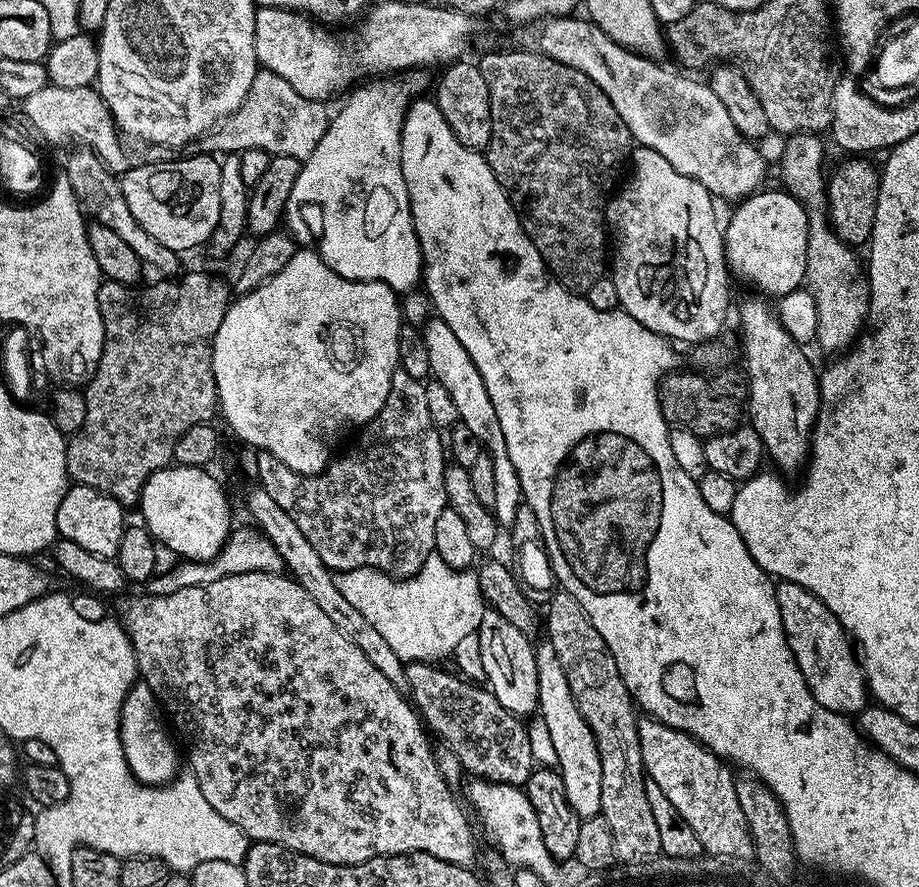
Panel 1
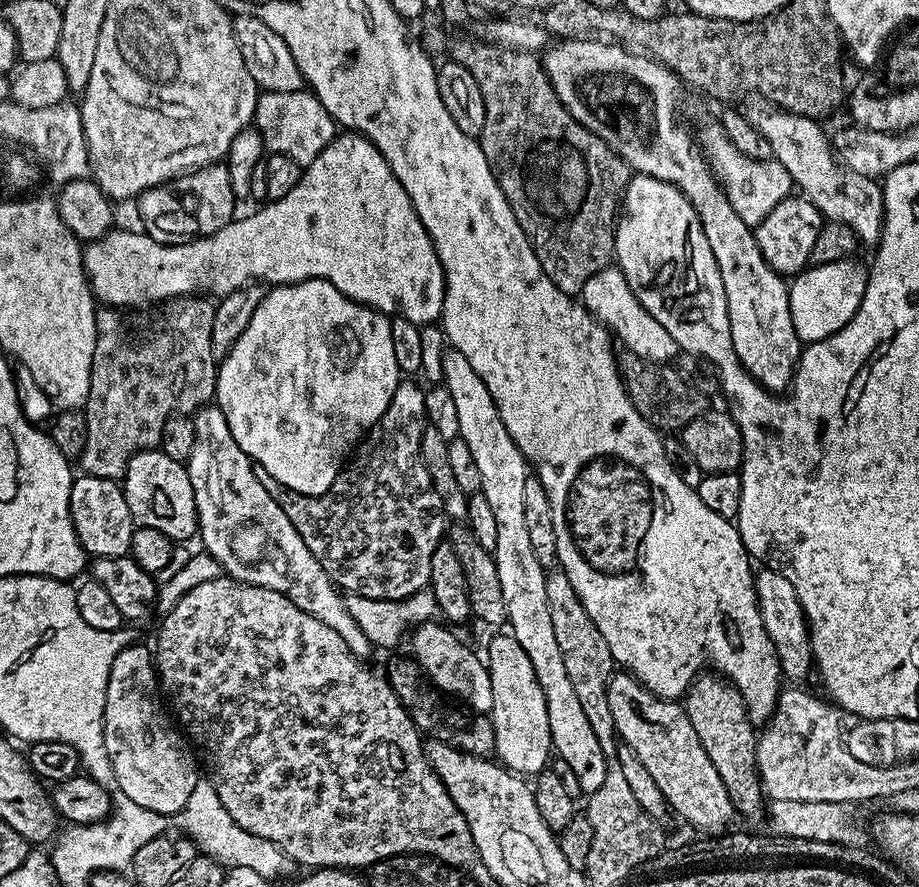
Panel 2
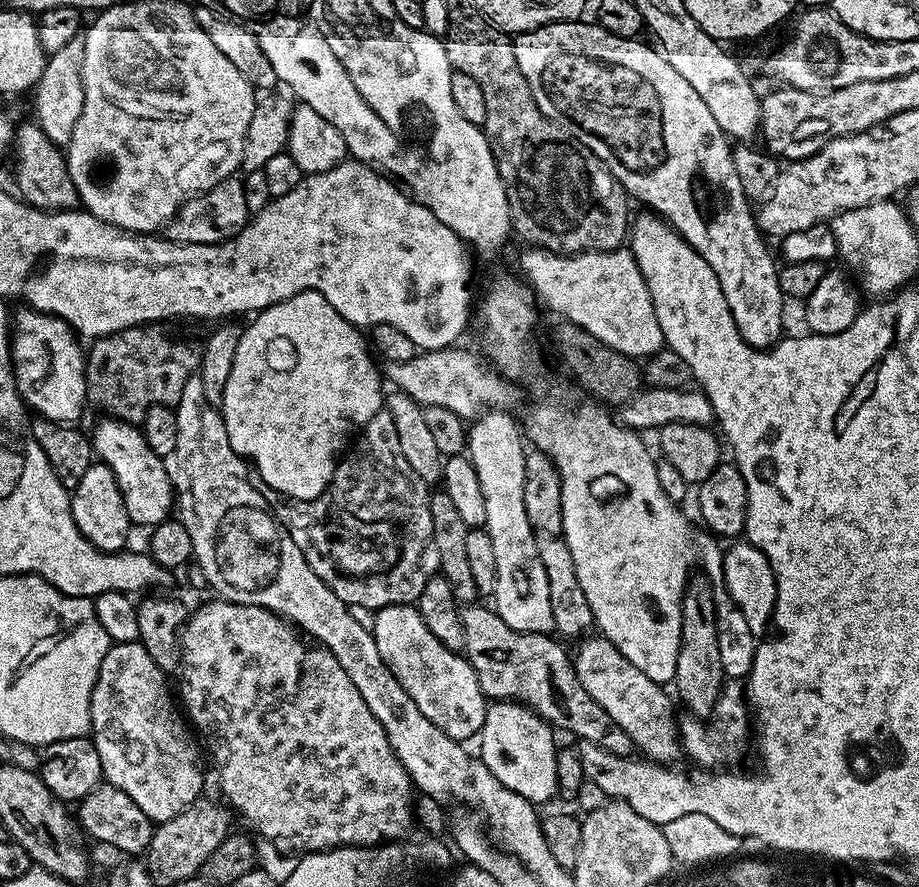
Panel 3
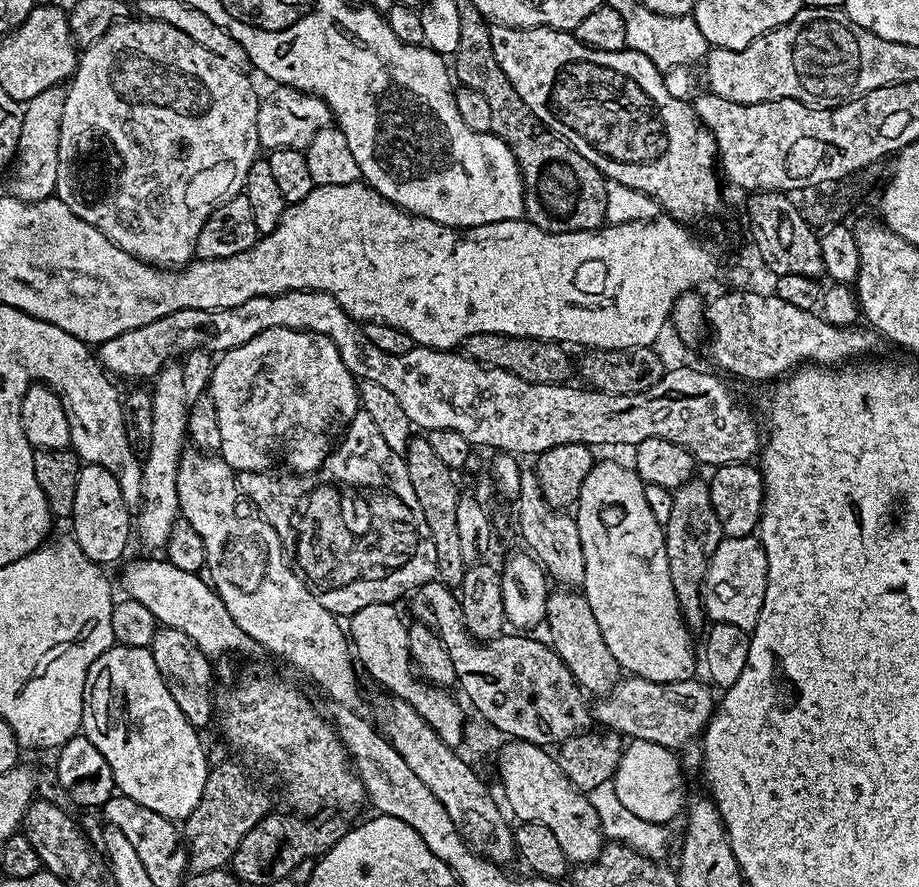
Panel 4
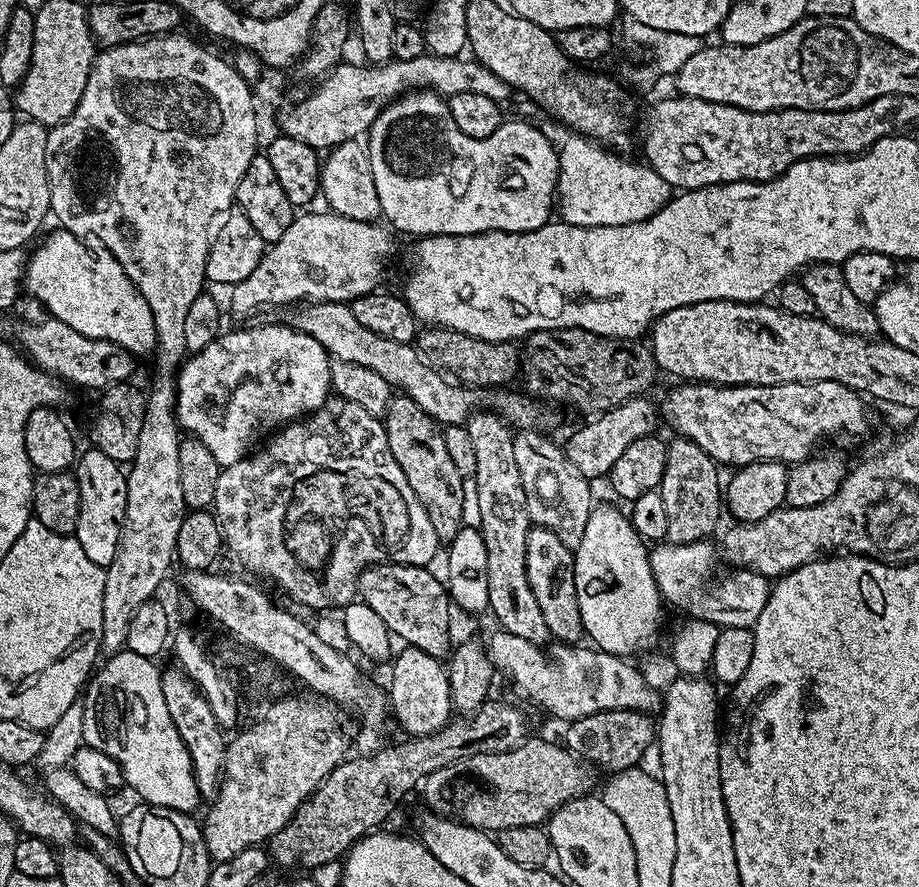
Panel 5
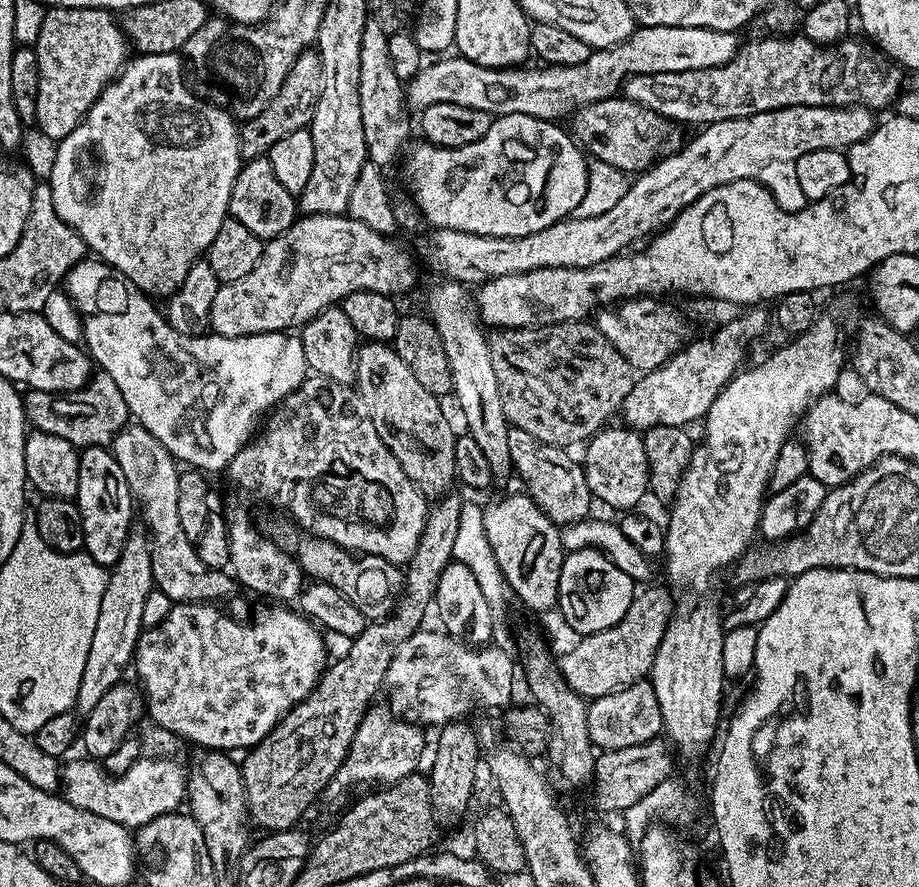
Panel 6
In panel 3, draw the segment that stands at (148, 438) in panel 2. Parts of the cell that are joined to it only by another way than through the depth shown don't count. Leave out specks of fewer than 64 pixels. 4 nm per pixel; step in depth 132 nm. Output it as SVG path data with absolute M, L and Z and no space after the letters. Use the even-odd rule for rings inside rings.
M149 322L134 328L118 330L91 341L84 362L88 400L113 420L143 425L146 410L155 404L175 406L182 398L182 386L200 370L201 349L188 340L179 340L160 322Z

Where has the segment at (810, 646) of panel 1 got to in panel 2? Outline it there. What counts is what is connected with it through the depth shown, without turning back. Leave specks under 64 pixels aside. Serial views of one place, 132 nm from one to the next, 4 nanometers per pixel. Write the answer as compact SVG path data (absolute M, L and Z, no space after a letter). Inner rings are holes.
M761 567L755 573L756 597L760 603L762 626L766 626L766 634L770 634L770 642L774 642L774 650L780 659L780 671L788 682L804 682L808 675L813 675L812 639L808 636L808 620L804 617L802 602L798 602L798 594L794 594L794 586L782 578L773 568Z

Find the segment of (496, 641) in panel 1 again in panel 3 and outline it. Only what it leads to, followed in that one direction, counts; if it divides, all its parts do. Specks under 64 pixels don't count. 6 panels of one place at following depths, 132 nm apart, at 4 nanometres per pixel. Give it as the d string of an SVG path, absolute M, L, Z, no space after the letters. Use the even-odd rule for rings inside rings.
M502 700L489 703L485 714L485 722L478 735L480 761L506 786L506 790L514 790L514 794L522 794L537 806L543 806L553 795L557 795L556 786L556 753L558 743L552 737L553 725L543 720L537 712L533 712L524 704L514 700Z

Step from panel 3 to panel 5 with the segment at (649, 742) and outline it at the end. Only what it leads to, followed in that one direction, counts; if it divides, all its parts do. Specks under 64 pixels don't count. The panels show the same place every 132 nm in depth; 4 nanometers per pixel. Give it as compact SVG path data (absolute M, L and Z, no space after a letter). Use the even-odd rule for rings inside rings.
M533 527L526 538L526 578L530 582L530 590L534 590L534 598L538 601L538 610L542 610L542 619L548 627L548 635L556 642L576 642L584 636L582 614L578 610L578 598L574 590L574 570L572 561L573 549L562 546L558 534L545 528Z

